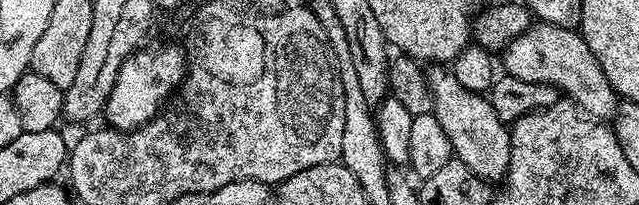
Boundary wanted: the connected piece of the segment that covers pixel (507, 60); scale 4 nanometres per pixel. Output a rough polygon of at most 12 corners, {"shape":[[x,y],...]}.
{"shape":[[531,24],[500,57],[505,76],[563,89],[613,118],[608,75],[578,29]]}

